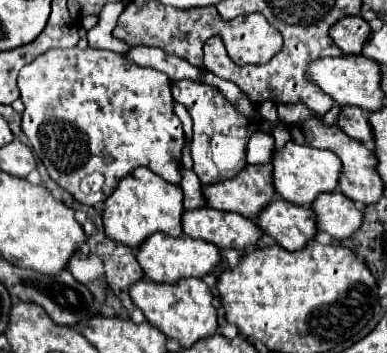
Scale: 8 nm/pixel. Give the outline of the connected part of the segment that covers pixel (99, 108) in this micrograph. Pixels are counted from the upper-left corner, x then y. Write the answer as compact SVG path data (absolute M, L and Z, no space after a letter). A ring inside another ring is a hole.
M49 50L19 72L19 90L25 104L21 128L29 138L33 152L45 164L49 176L81 204L101 206L119 186L119 180L141 166L153 170L171 184L181 182L181 160L187 138L181 120L173 112L171 80L163 72L141 68L111 50ZM93 172L103 174L105 182L101 190L83 194L79 184Z

